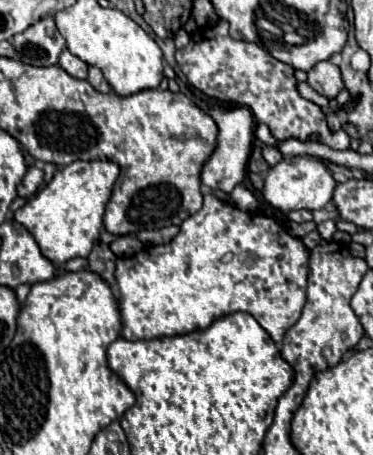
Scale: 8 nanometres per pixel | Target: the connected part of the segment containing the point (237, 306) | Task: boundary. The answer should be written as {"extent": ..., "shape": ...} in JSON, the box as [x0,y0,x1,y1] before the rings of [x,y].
{"extent":[117,192,309,344],"shape":[[[213,192],[205,194],[203,208],[189,216],[179,234],[161,246],[147,246],[143,252],[117,260],[117,284],[119,284],[119,308],[123,320],[121,336],[127,340],[181,336],[193,330],[209,328],[217,318],[233,312],[251,314],[279,344],[285,332],[299,320],[307,302],[305,286],[309,276],[309,250],[301,238],[291,236],[279,222],[269,216],[257,216],[239,210],[237,206],[219,200]]]}

